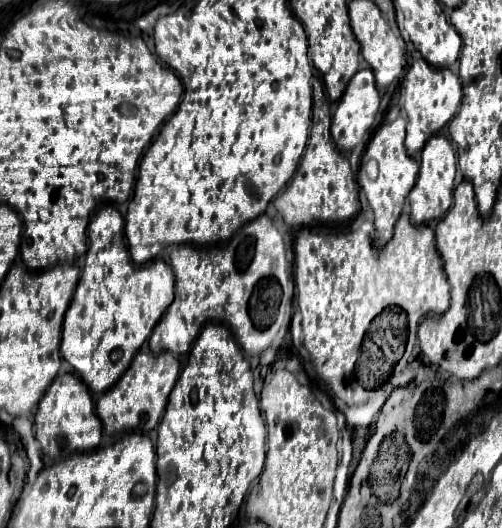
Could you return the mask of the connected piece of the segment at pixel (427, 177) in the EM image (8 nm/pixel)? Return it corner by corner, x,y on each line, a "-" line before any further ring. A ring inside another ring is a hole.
435,135
421,151
421,171
417,177
417,185
409,193
409,207
411,207
411,219
417,225
427,225
431,221
441,219
449,207
453,205
453,191
455,191
455,179
457,179
457,151
449,143
447,137

